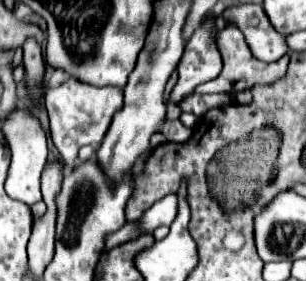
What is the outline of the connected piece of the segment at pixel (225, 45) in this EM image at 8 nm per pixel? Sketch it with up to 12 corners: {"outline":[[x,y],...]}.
{"outline":[[233,23],[217,31],[223,71],[195,93],[237,93],[287,73],[255,59]]}

